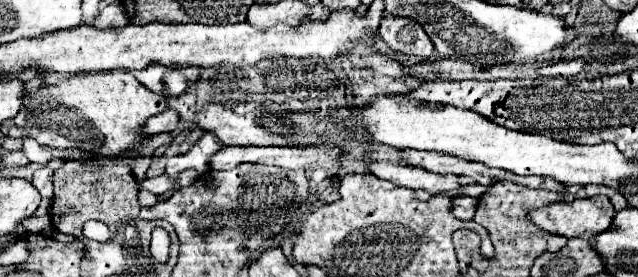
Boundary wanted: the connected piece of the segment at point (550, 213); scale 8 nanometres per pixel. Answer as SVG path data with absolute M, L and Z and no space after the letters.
M606 196L558 202L532 210L532 222L550 234L564 238L586 238L608 230L614 220L614 208Z

